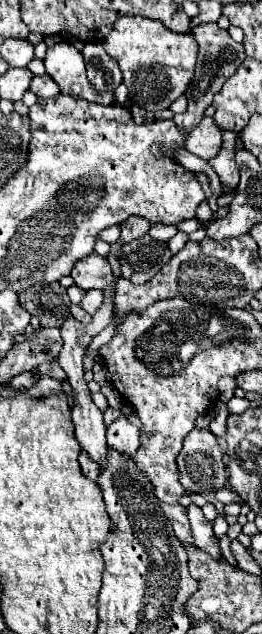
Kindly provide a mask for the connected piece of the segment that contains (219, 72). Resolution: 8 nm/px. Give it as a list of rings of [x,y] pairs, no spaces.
[[[199,24],[191,32],[193,32],[197,44],[199,44],[199,58],[197,58],[197,66],[195,66],[195,76],[193,76],[189,88],[185,90],[185,98],[187,98],[189,106],[187,106],[185,114],[173,118],[177,122],[177,126],[181,130],[187,130],[187,132],[193,130],[203,120],[203,112],[213,102],[213,96],[221,90],[223,82],[229,76],[233,76],[233,72],[237,72],[237,68],[245,60],[245,48],[243,48],[243,44],[237,44],[229,36],[229,32],[221,30],[217,24]]]

